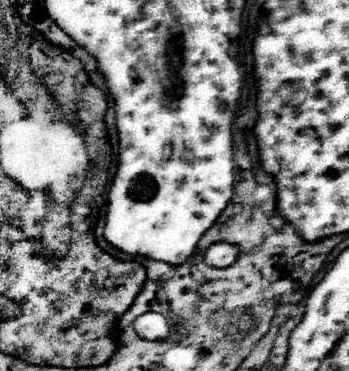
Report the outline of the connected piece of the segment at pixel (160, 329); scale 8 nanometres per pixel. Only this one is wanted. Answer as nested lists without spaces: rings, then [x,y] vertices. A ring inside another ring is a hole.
[[[152,311],[140,315],[134,321],[134,329],[142,339],[156,339],[156,341],[166,339],[170,333],[170,325],[168,325],[166,317],[160,313],[152,313]]]

